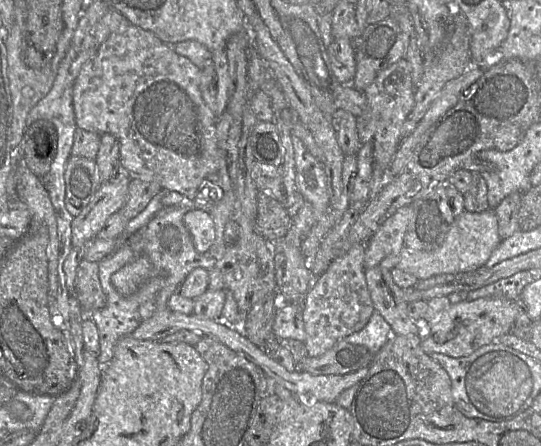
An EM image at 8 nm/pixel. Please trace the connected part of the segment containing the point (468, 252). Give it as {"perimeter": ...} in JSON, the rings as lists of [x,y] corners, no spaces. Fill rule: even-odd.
{"perimeter":[[[493,209],[483,212],[463,211],[454,221],[441,245],[431,251],[417,251],[403,246],[396,268],[421,279],[440,274],[474,271],[485,265],[493,250],[501,243],[498,220]]]}

